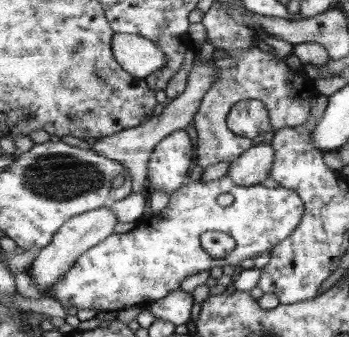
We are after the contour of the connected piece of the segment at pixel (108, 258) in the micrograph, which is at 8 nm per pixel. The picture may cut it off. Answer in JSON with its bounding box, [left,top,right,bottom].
[44,174,304,313]

